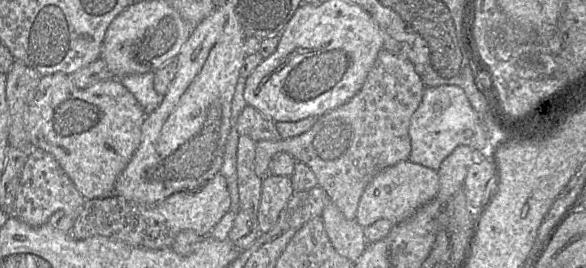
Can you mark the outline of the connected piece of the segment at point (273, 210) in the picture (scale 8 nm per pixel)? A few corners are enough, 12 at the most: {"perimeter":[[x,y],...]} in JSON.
{"perimeter":[[262,178],[257,214],[268,232],[294,193],[291,178]]}

